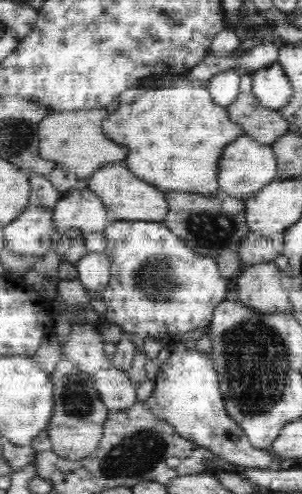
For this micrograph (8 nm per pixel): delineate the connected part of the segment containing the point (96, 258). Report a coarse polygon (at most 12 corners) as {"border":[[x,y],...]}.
{"border":[[87,252],[75,263],[87,291],[108,287],[110,261],[104,252]]}

